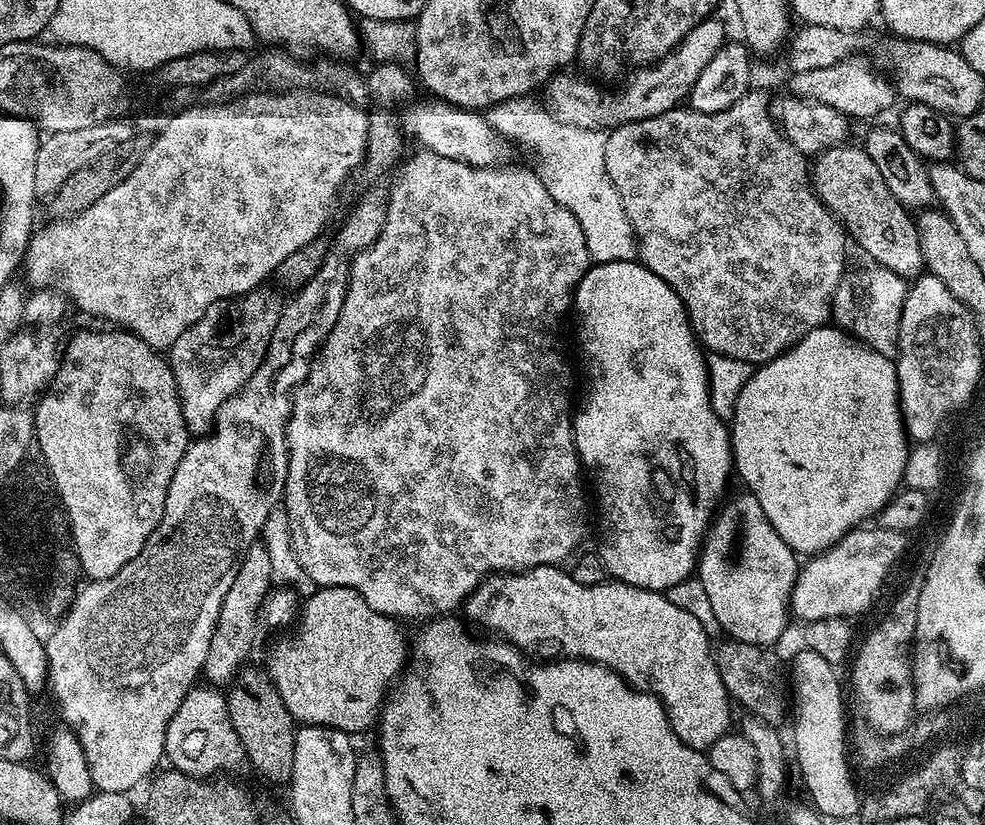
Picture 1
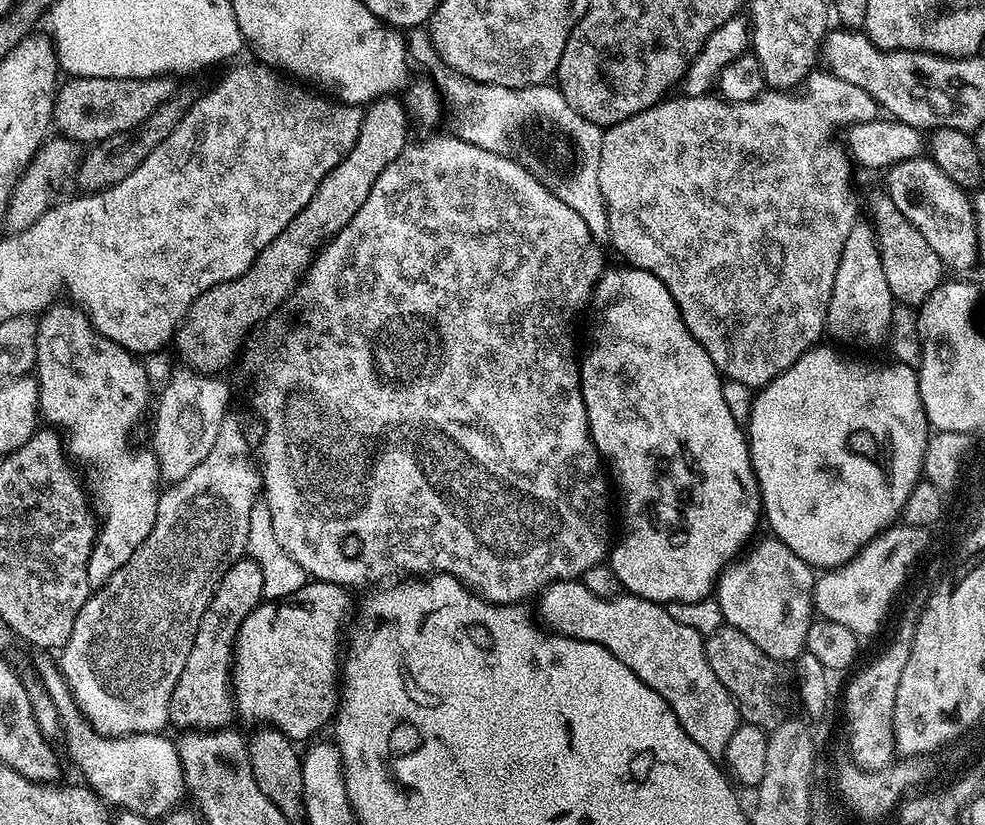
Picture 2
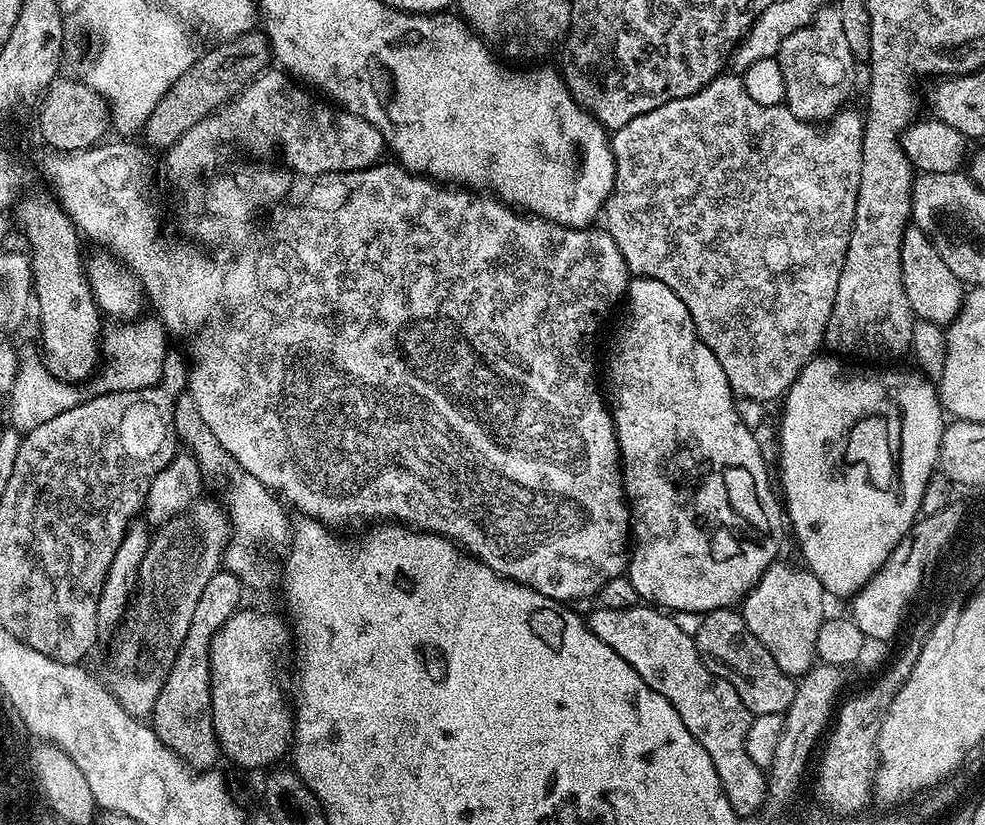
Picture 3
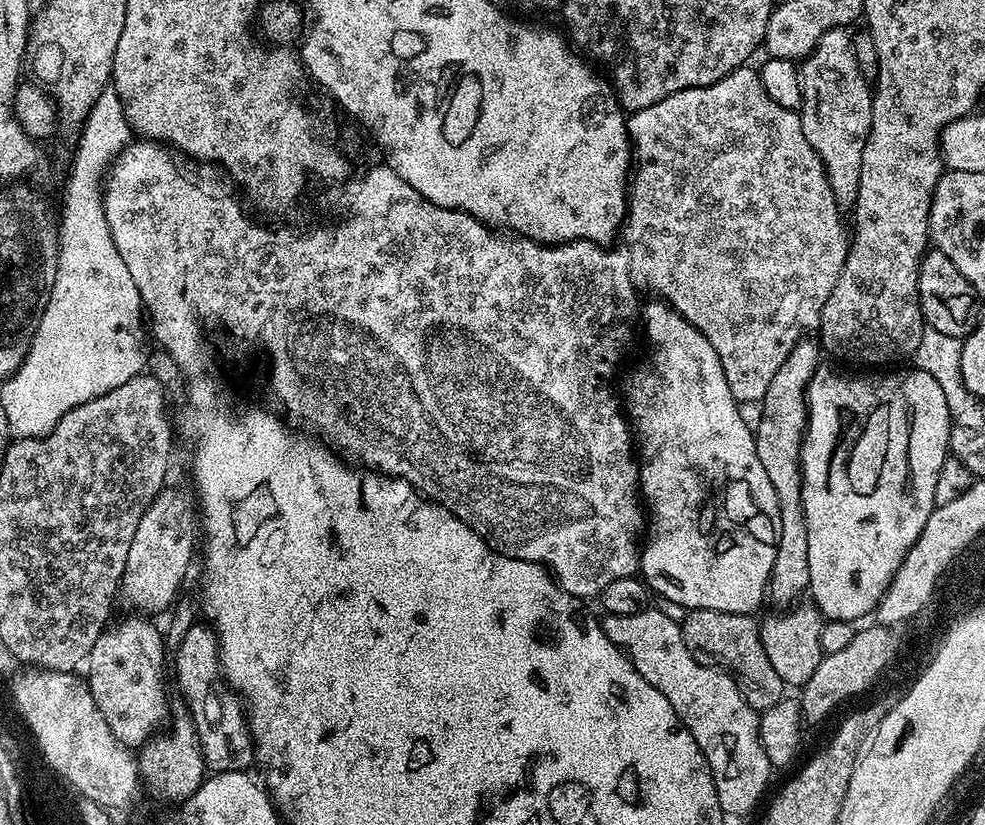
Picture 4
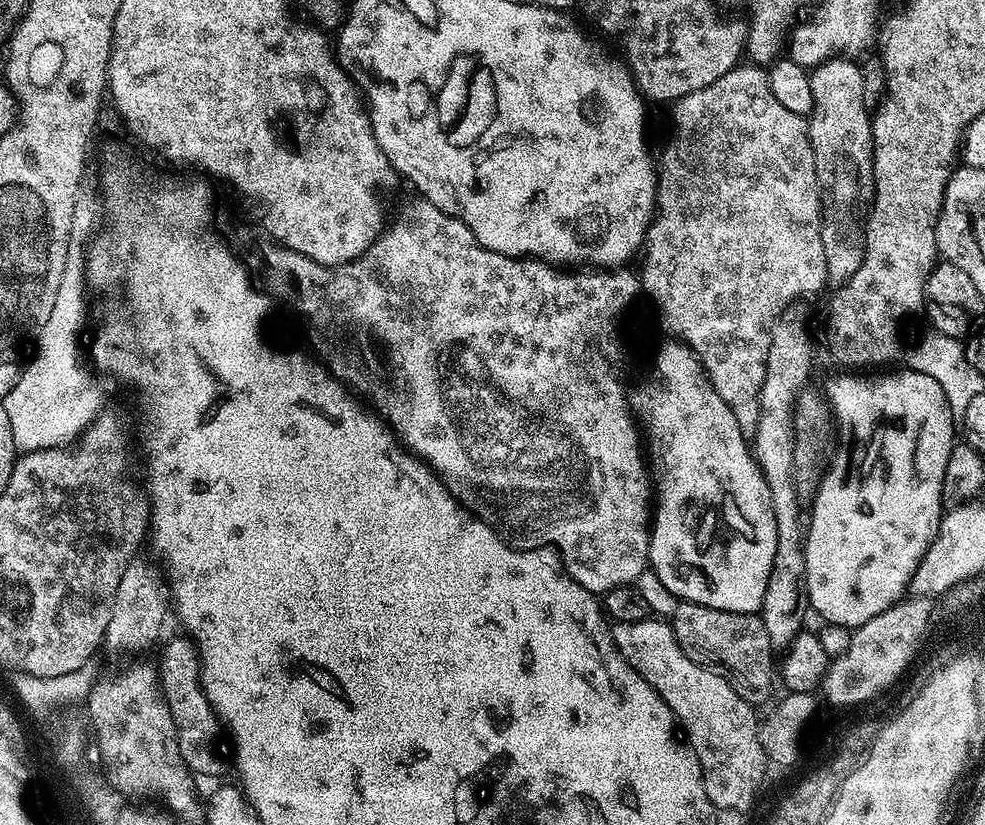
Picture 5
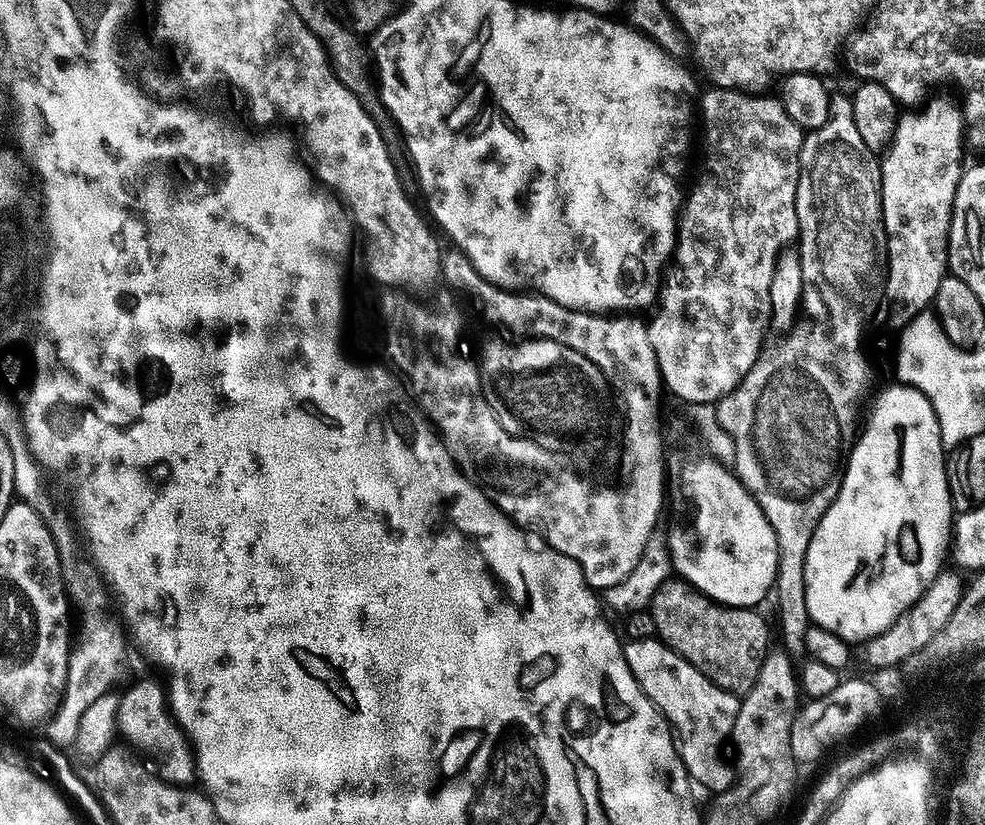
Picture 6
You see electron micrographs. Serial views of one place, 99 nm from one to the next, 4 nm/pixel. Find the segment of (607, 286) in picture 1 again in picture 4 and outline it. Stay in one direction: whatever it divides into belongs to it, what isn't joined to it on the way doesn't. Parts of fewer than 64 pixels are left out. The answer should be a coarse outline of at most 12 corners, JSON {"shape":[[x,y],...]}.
{"shape":[[669,304],[622,388],[686,609],[765,603],[778,498],[722,362]]}

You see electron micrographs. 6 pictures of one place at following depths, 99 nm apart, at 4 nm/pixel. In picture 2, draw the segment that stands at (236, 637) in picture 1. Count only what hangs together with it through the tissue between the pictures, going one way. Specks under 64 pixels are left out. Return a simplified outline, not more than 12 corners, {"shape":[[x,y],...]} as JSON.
{"shape":[[251,558],[226,570],[170,700],[180,730],[224,730],[242,622],[265,599]]}

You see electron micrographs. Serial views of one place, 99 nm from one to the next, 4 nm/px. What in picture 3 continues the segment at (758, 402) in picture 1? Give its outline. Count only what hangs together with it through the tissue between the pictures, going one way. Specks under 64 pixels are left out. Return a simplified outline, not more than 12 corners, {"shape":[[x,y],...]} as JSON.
{"shape":[[817,355],[782,397],[803,563],[851,598],[920,516],[946,423],[919,371]]}

